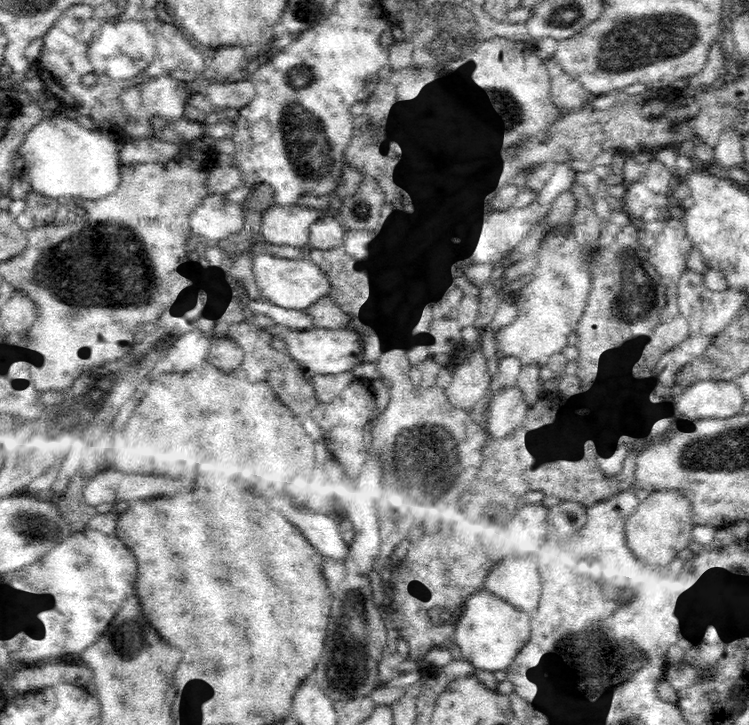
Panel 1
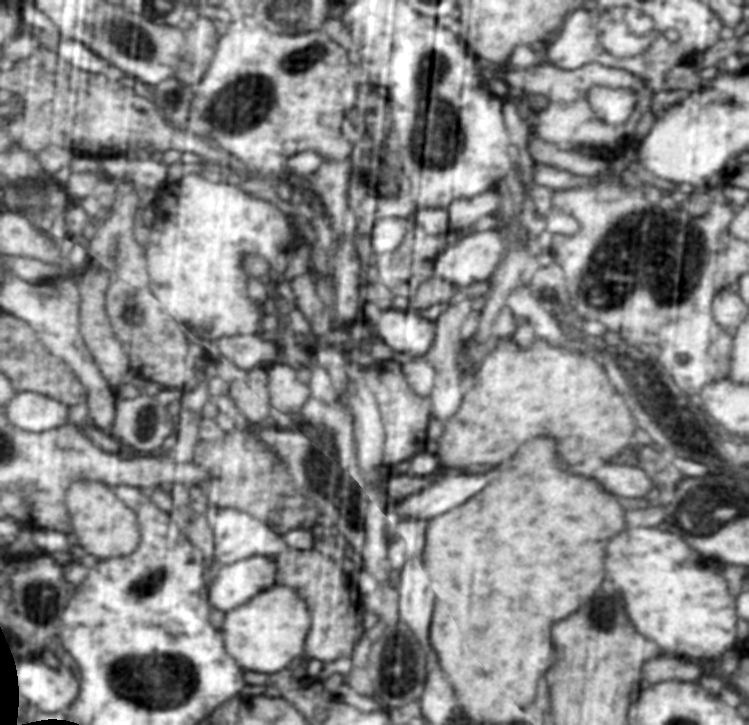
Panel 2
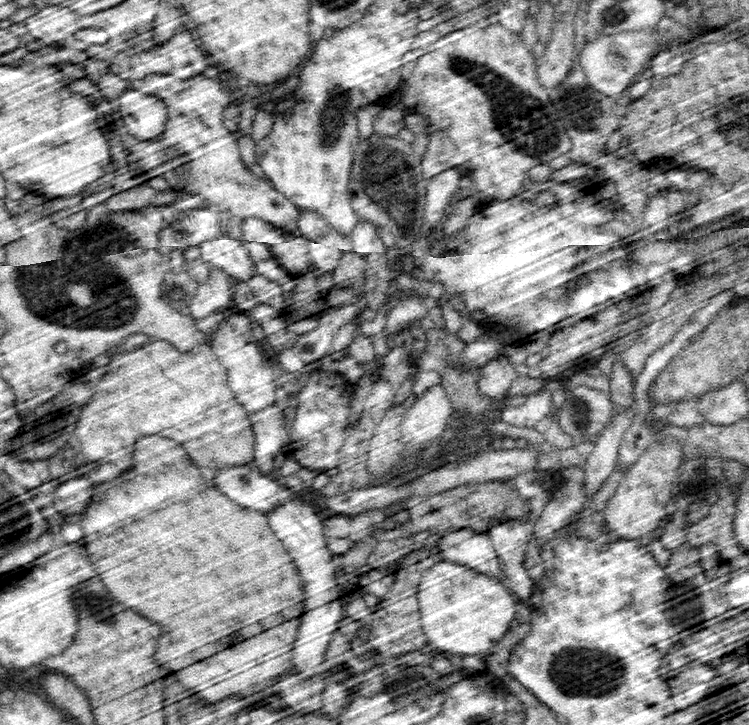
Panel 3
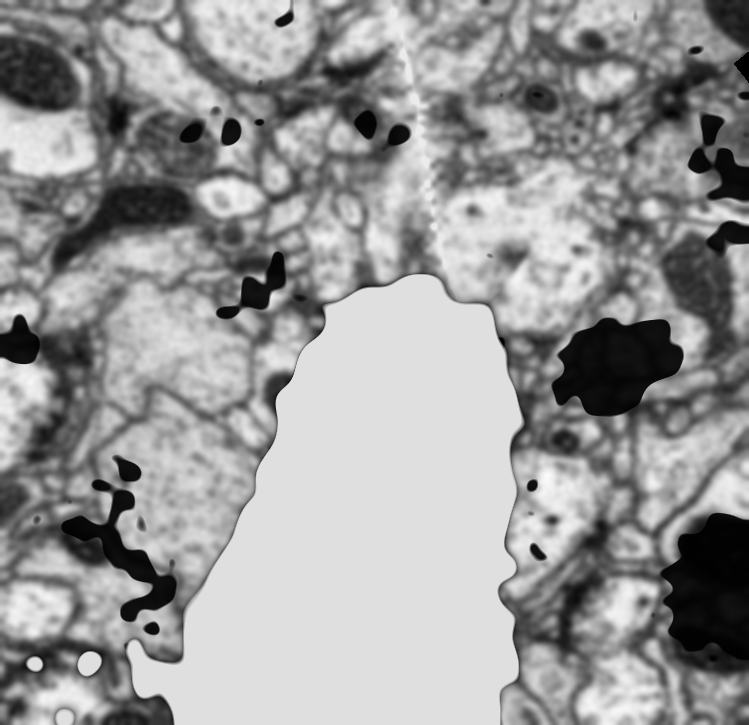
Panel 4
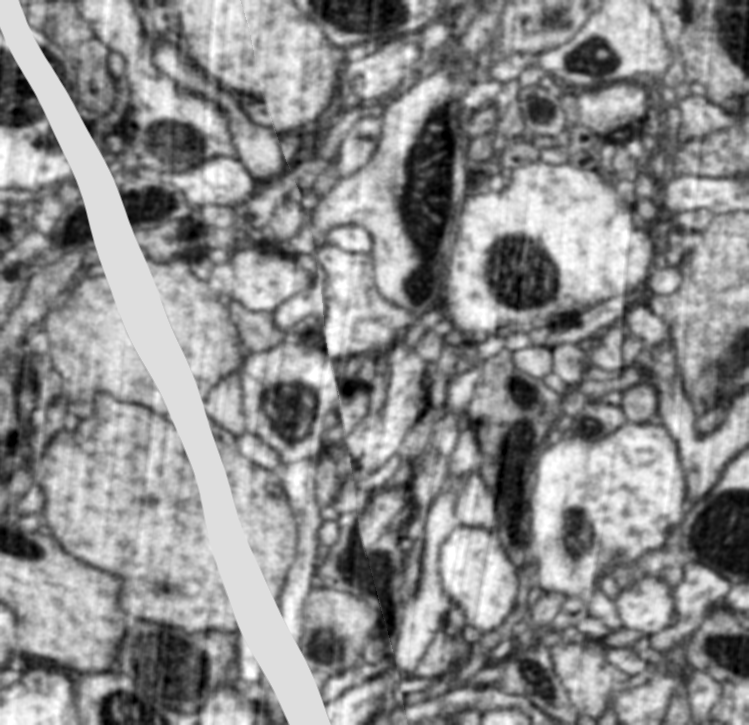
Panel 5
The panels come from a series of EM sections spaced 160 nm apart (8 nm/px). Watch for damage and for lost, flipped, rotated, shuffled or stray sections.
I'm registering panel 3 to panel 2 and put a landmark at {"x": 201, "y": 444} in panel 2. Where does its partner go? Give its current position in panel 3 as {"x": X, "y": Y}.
{"x": 535, "y": 435}

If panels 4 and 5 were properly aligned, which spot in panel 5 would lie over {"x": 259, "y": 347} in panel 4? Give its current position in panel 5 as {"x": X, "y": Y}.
{"x": 257, "y": 344}

